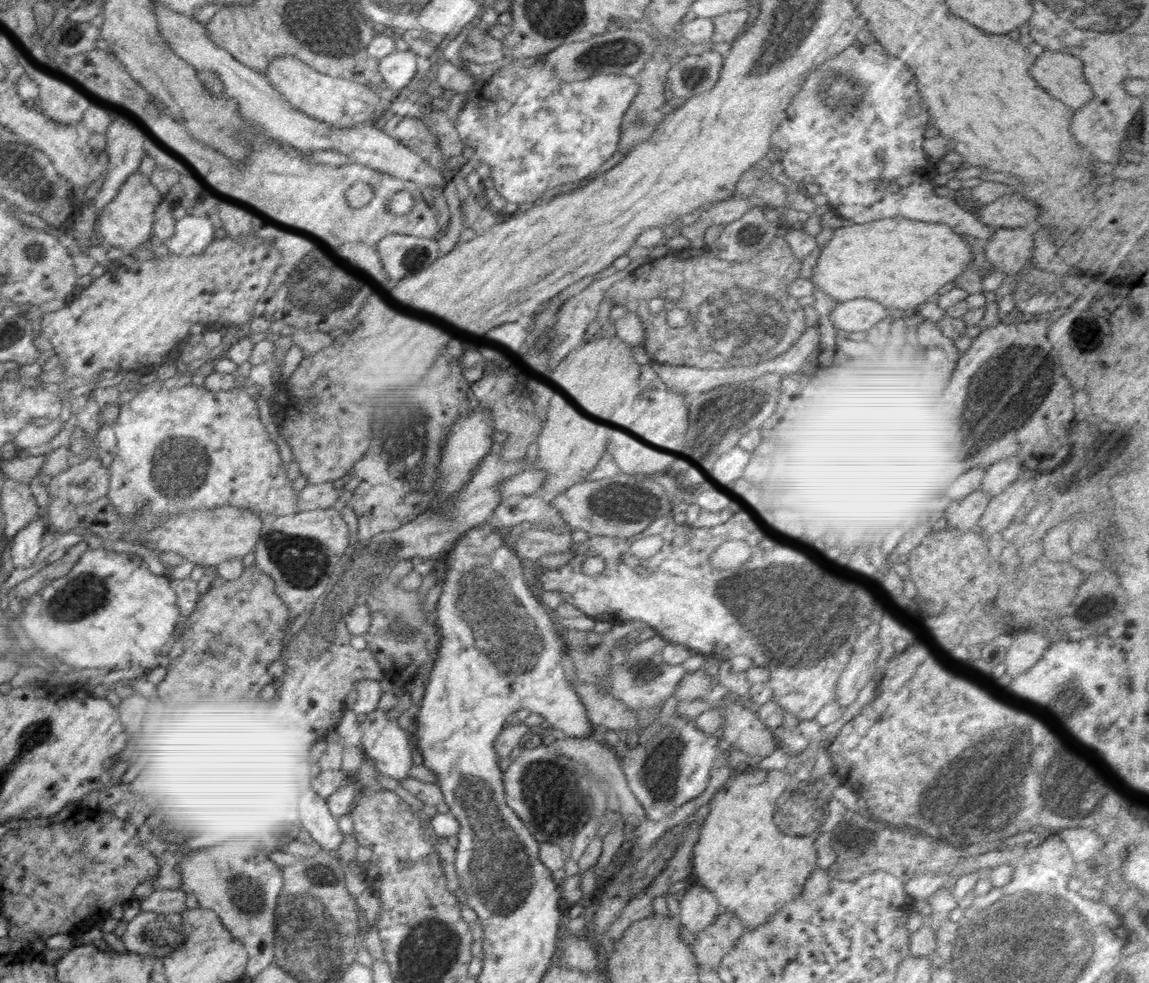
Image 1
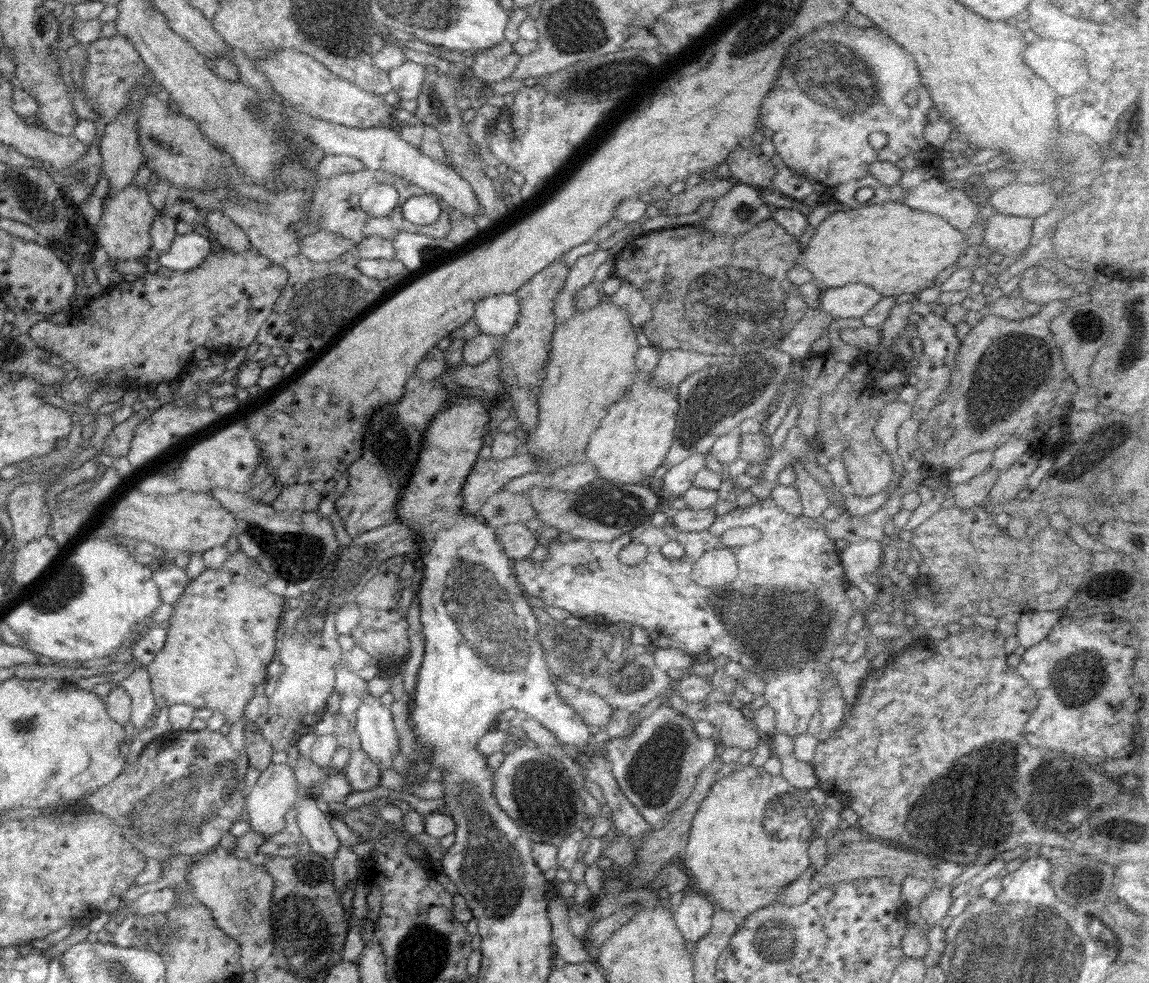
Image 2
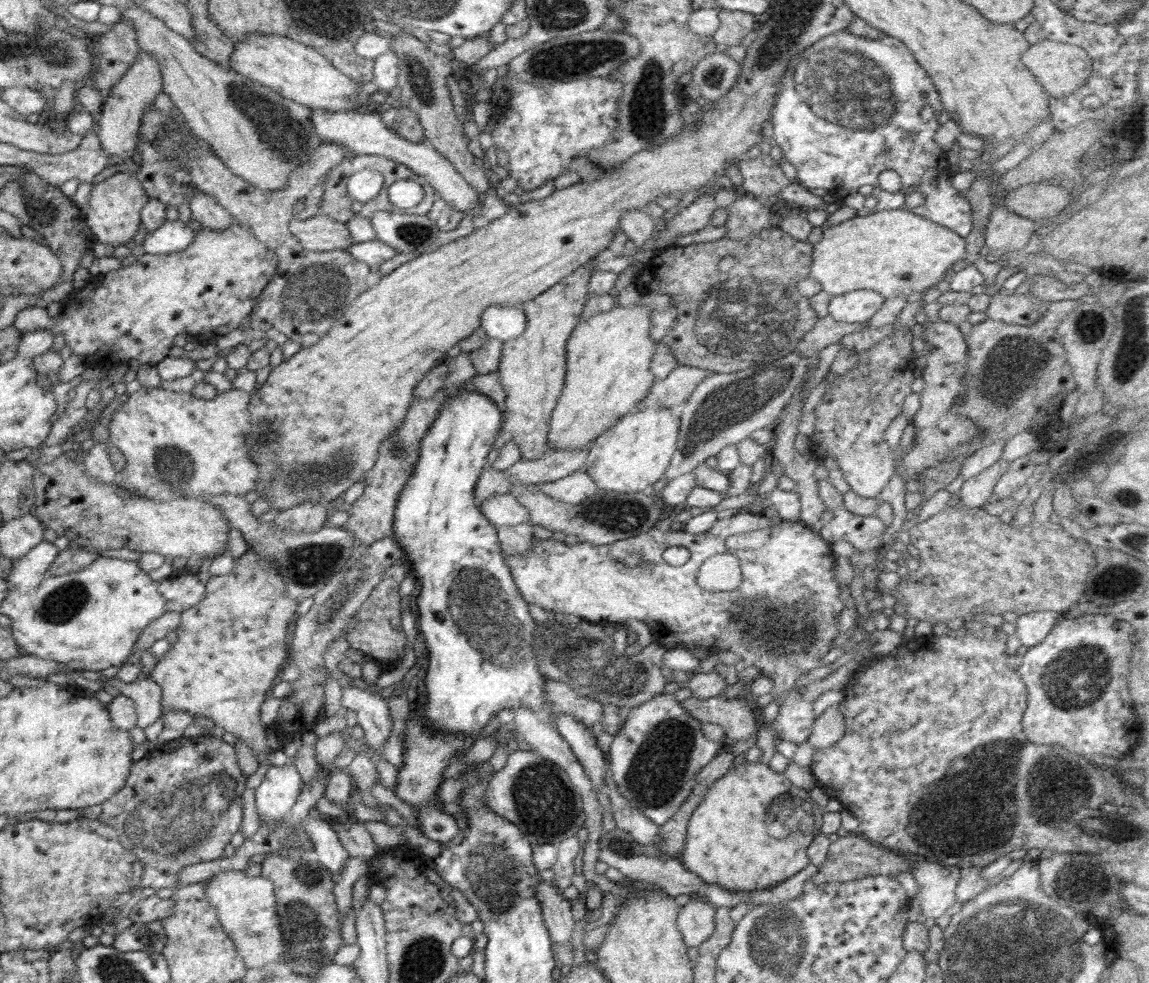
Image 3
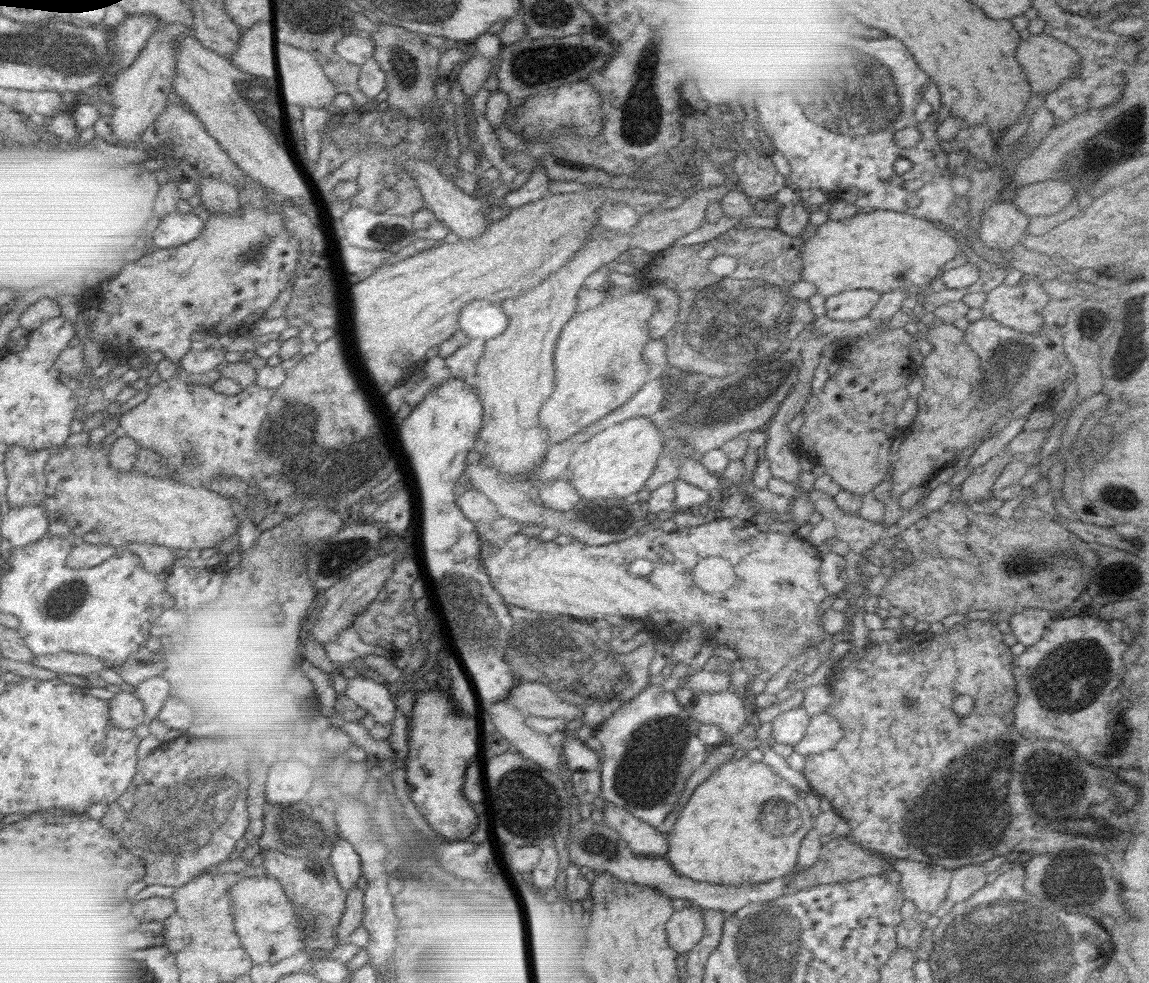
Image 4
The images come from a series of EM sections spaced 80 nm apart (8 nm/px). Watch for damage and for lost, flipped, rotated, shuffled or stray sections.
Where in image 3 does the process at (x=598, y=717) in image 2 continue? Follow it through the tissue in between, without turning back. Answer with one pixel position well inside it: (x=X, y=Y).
(x=559, y=696)

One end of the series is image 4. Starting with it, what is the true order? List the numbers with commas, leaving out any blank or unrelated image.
4, 3, 2, 1

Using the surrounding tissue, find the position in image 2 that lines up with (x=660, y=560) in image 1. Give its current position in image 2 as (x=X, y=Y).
(x=648, y=567)

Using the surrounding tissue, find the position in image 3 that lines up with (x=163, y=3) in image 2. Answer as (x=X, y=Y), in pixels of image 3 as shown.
(x=160, y=0)

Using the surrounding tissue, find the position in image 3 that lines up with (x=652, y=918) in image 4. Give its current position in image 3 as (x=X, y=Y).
(x=664, y=915)

